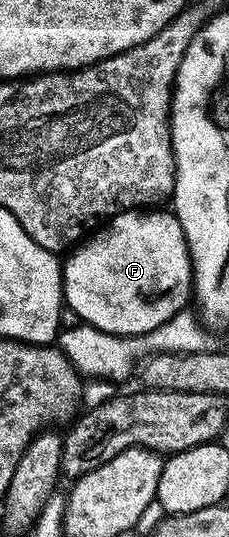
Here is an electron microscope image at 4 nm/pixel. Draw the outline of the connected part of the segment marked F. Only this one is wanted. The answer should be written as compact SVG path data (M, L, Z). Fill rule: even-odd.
M172 211L122 212L75 251L62 265L64 303L94 328L119 336L147 333L171 320L190 301L191 255Z

